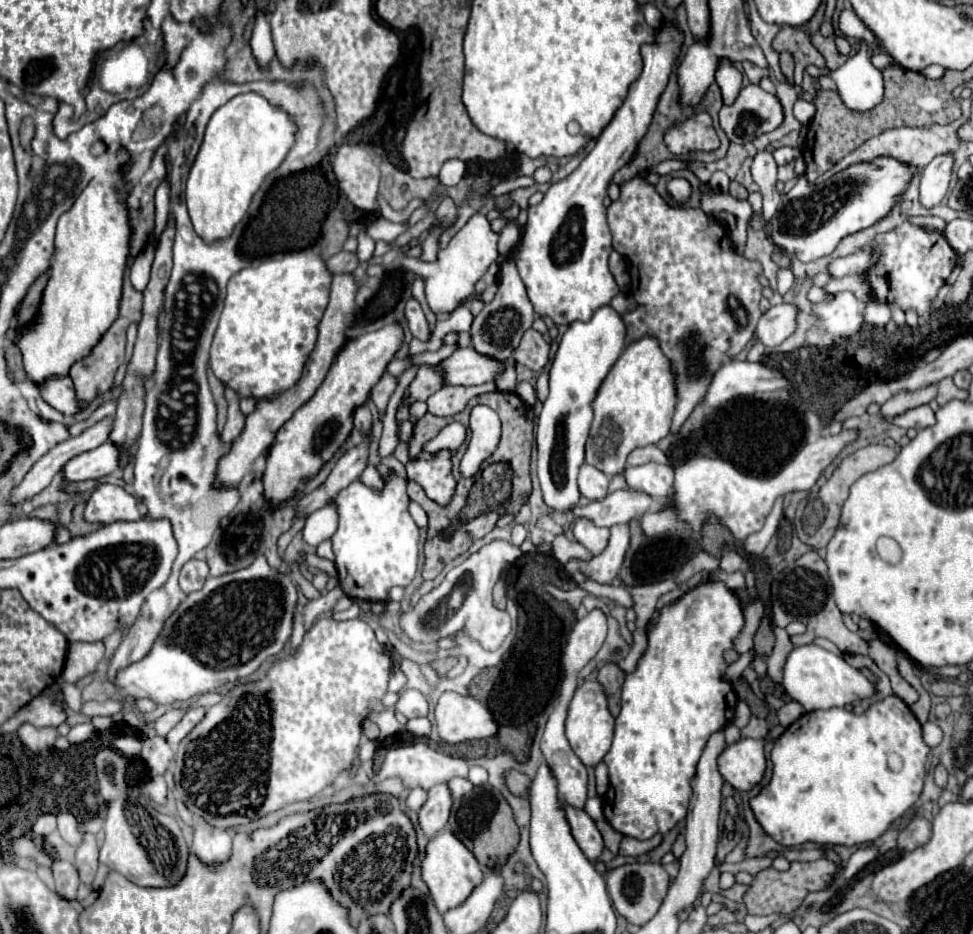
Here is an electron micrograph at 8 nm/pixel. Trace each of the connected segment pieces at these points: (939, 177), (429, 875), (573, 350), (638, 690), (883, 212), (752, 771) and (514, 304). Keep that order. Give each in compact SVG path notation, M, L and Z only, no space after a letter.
M945 153L945 155L937 155L923 169L921 183L919 183L919 201L925 209L939 205L947 195L951 175L953 175L953 163L955 163L955 155Z
M443 831L441 835L437 835L429 841L427 855L425 855L421 867L423 867L423 881L427 883L433 903L439 913L445 913L445 911L455 909L461 903L465 903L469 899L469 895L475 891L475 887L483 883L483 877L485 877L481 865L473 857L473 853L449 831Z
M609 305L593 313L589 321L575 321L563 335L549 371L549 397L537 417L537 473L545 505L555 513L567 513L579 503L577 473L583 465L585 441L593 419L591 401L623 351L623 321Z
M709 579L705 583L699 583L697 587L689 589L683 597L679 597L677 601L665 605L659 609L659 615L655 619L651 619L649 627L647 627L647 649L641 655L641 659L637 661L637 667L633 673L625 675L623 681L623 693L621 693L621 713L615 719L615 737L613 737L613 745L611 751L607 753L607 757L603 759L605 765L609 767L609 791L603 797L603 813L605 819L611 823L611 827L615 831L619 831L625 837L633 837L633 839L651 839L653 835L667 835L679 821L685 819L687 815L687 807L689 807L689 799L691 799L691 779L697 773L697 763L701 759L701 753L709 741L709 737L721 729L725 729L735 715L735 707L737 707L737 693L733 689L733 685L725 679L725 671L727 671L727 663L725 663L725 651L733 649L733 643L737 639L737 635L741 633L741 629L745 627L745 617L743 617L743 609L741 603L737 599L737 595L725 585L725 581L717 581L717 579Z
M889 155L853 163L817 185L811 185L805 175L801 175L797 185L787 195L781 195L779 209L771 219L773 243L805 263L831 255L843 237L867 229L887 217L901 201L915 175L919 175L919 167Z
M741 739L739 743L725 747L719 755L719 773L731 787L751 791L765 773L763 743L755 739Z
M509 259L501 265L501 273L499 273L499 289L495 293L495 299L491 303L487 303L481 313L475 317L473 325L471 325L471 345L477 353L491 357L495 361L501 361L505 365L505 369L495 377L495 387L497 391L513 391L517 385L517 373L515 373L515 361L513 361L513 351L517 349L517 345L521 343L521 337L527 329L531 329L535 321L535 311L533 305L527 297L525 285L517 273L515 261Z

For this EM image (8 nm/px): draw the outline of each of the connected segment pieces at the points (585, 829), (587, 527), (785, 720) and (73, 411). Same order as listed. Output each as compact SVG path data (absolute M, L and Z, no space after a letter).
M565 805L565 811L567 811L567 821L571 825L571 833L573 833L575 841L579 843L585 857L591 863L595 863L605 849L603 837L599 833L599 829L595 827L595 821L581 809L571 809L569 805Z
M579 519L573 525L573 535L575 539L587 547L593 555L599 555L605 547L607 547L607 539L609 539L609 529L605 527L595 527L591 525L591 521L587 519Z
M791 701L791 703L785 703L779 711L777 711L777 717L779 717L779 723L783 727L789 727L795 719L799 719L801 715L805 713L805 709L797 703L797 701Z
M71 377L51 379L51 381L47 381L47 385L39 387L39 393L51 407L61 411L65 417L73 417L81 411L81 401L77 399Z

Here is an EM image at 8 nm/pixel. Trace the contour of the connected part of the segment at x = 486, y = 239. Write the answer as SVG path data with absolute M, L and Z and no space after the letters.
M475 213L465 227L461 227L451 241L447 243L447 247L439 249L437 253L437 261L433 263L421 263L417 269L417 273L423 277L425 281L425 297L429 303L429 309L435 315L441 313L453 313L459 305L465 303L467 297L471 297L475 293L475 283L487 273L489 265L495 263L495 259L499 257L499 233L495 233L491 229L489 219L483 213Z

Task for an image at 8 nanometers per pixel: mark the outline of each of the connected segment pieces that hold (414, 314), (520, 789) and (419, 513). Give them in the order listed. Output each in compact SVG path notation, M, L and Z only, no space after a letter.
M405 311L405 319L407 319L409 331L413 333L413 337L417 337L421 341L429 339L429 325L427 325L423 311Z
M511 771L509 777L507 777L507 785L509 789L515 793L515 795L523 795L529 787L529 779L523 775L523 773L517 773L517 771Z
M409 501L409 513L419 527L427 527L427 513L415 501Z

